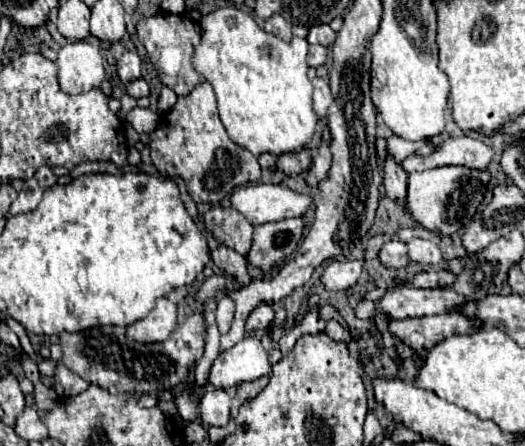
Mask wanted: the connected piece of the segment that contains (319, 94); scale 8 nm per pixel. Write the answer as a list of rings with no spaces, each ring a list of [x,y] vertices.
[[[315,77],[315,79],[313,79],[313,87],[315,87],[315,91],[313,91],[313,111],[315,111],[317,117],[321,119],[321,117],[327,115],[327,109],[329,109],[329,105],[333,103],[333,95],[331,95],[329,83],[327,83],[325,79]]]

